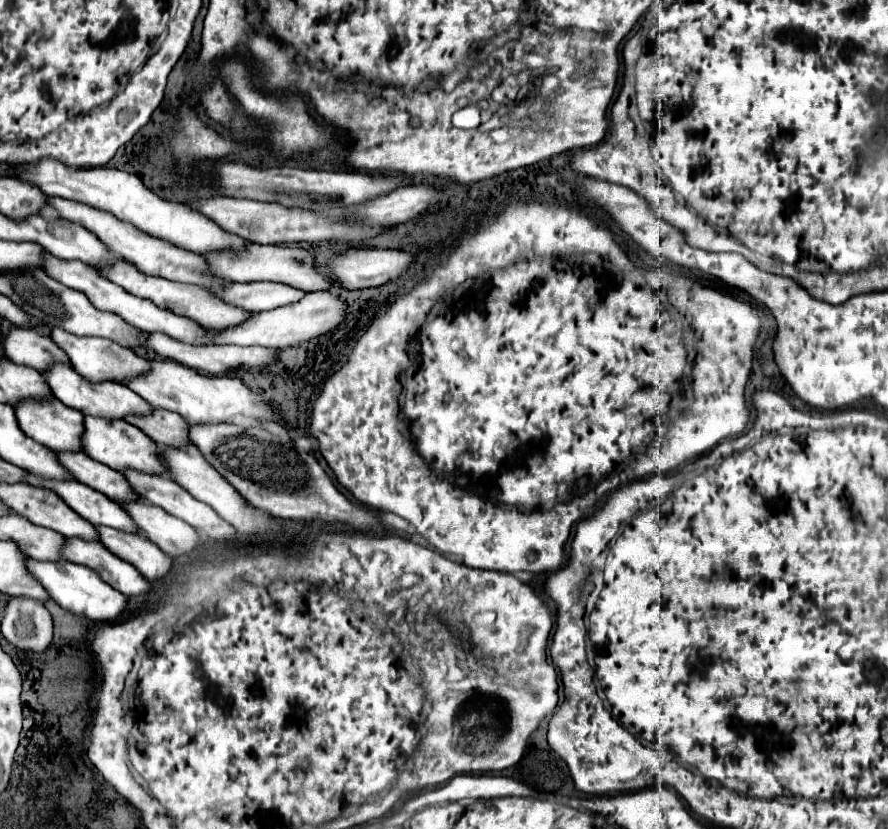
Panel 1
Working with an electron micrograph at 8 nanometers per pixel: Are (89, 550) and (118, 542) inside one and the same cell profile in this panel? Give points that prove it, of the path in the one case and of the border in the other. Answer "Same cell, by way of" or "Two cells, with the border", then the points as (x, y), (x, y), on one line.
Two cells, with the border (98, 540), (114, 555), (130, 562), (130, 565), (136, 567), (149, 581)

